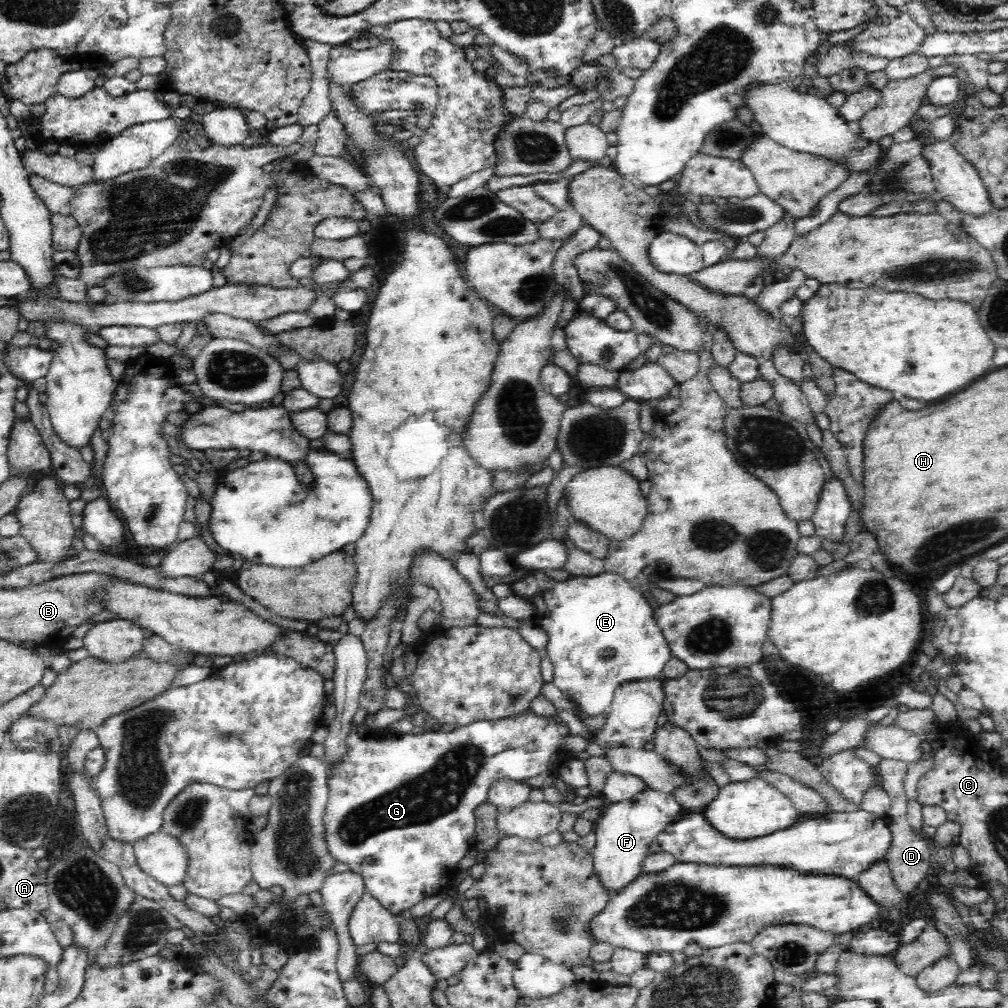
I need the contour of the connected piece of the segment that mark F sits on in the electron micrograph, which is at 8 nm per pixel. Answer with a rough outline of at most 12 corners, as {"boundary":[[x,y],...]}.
{"boundary":[[648,788],[607,803],[592,869],[614,897],[643,874],[650,844],[686,812]]}

